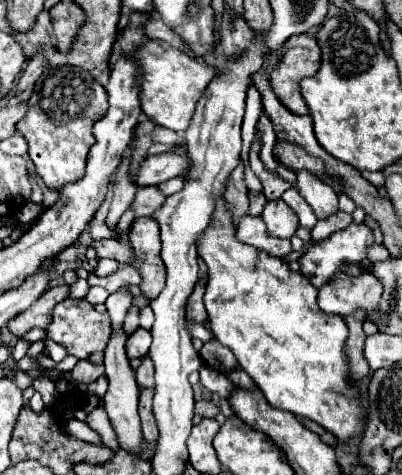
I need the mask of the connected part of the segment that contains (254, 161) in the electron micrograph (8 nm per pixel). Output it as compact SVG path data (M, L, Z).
M254 139L252 149L250 149L250 167L252 167L252 171L258 175L258 179L262 181L262 185L264 185L264 191L262 191L262 193L266 195L266 199L268 199L268 201L276 201L276 199L282 197L282 193L284 193L286 189L290 189L290 183L284 181L284 179L278 177L278 175L268 173L268 171L264 169L262 161L258 159L258 149L260 149L260 143L258 143L258 139Z

